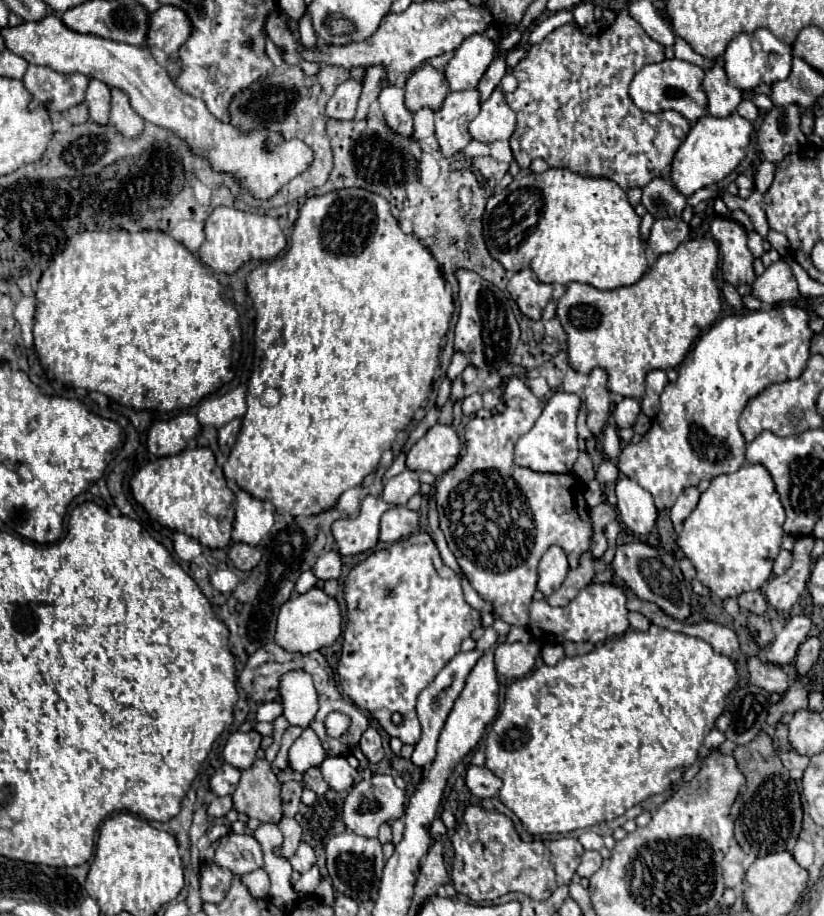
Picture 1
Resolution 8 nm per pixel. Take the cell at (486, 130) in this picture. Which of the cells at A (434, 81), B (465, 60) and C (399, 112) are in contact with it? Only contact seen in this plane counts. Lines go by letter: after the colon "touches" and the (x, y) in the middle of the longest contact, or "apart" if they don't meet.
A: apart
B: apart
C: apart

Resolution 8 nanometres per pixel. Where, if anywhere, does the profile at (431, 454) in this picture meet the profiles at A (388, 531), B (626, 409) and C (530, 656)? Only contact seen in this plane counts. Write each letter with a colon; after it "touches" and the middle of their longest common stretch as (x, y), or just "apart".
A: apart
B: apart
C: apart

